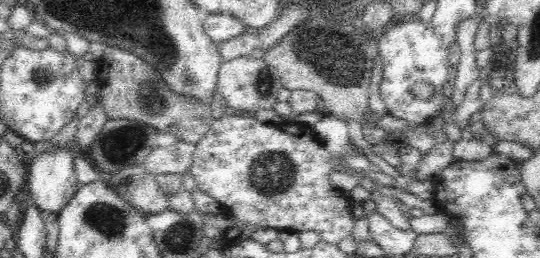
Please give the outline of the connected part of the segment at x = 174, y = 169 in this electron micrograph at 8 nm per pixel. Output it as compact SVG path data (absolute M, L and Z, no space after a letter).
M178 141L173 145L154 148L142 162L150 174L182 174L188 171L193 161L195 144Z

